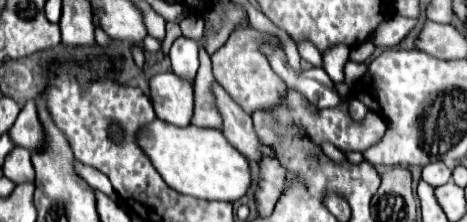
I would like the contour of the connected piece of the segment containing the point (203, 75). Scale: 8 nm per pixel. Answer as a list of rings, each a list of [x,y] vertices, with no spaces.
[[[202,46],[199,48],[199,68],[194,82],[194,114],[192,124],[200,128],[220,128],[220,114],[214,106],[214,96],[210,92],[210,86],[214,82],[210,56]]]

